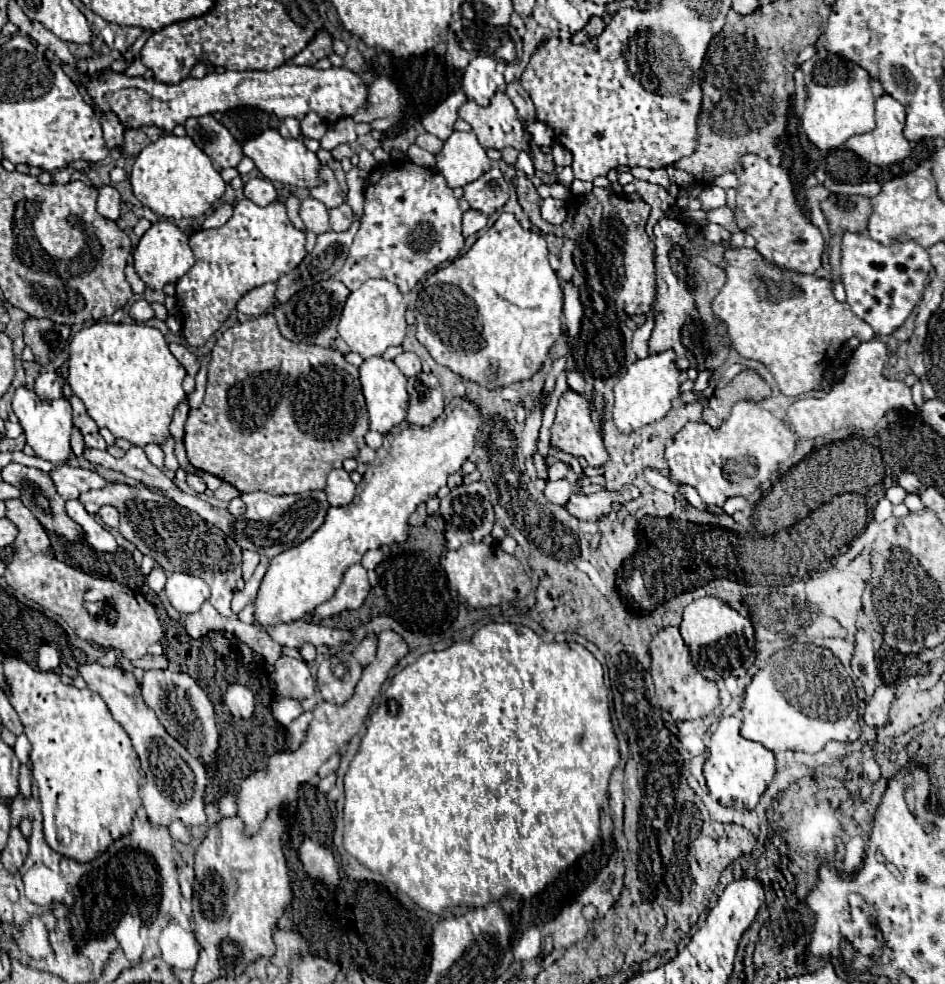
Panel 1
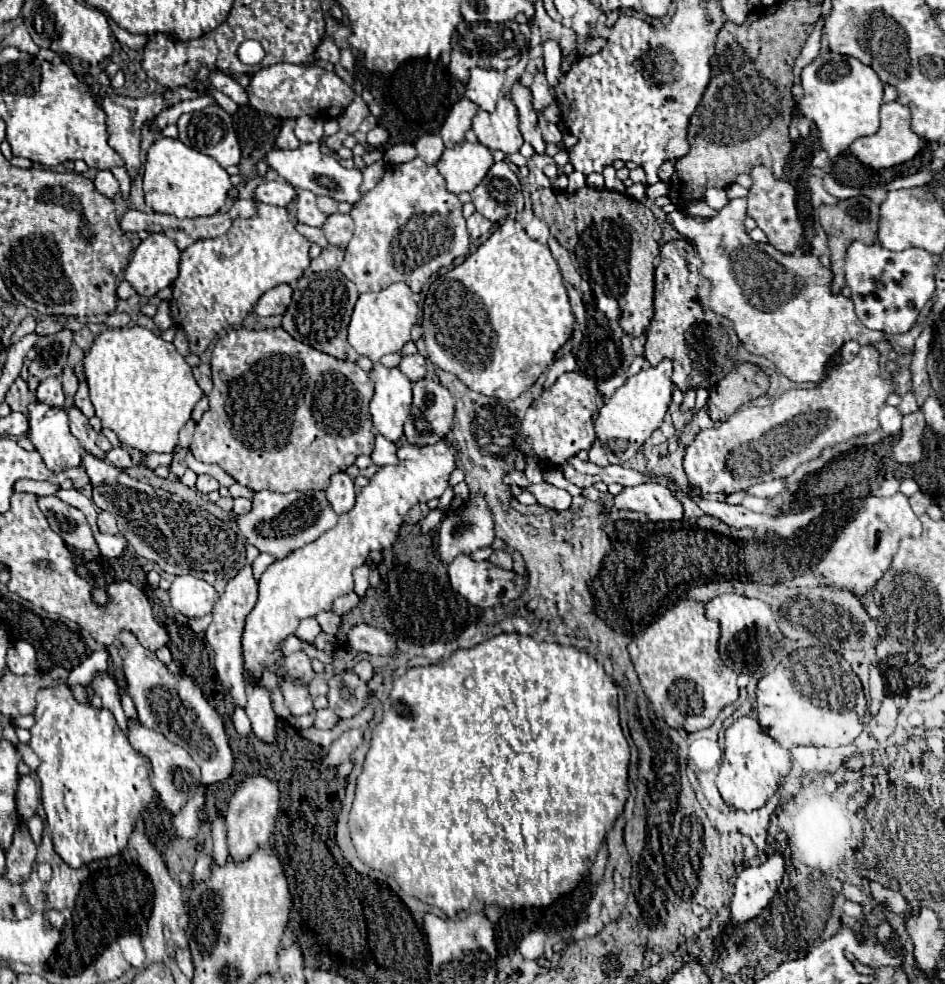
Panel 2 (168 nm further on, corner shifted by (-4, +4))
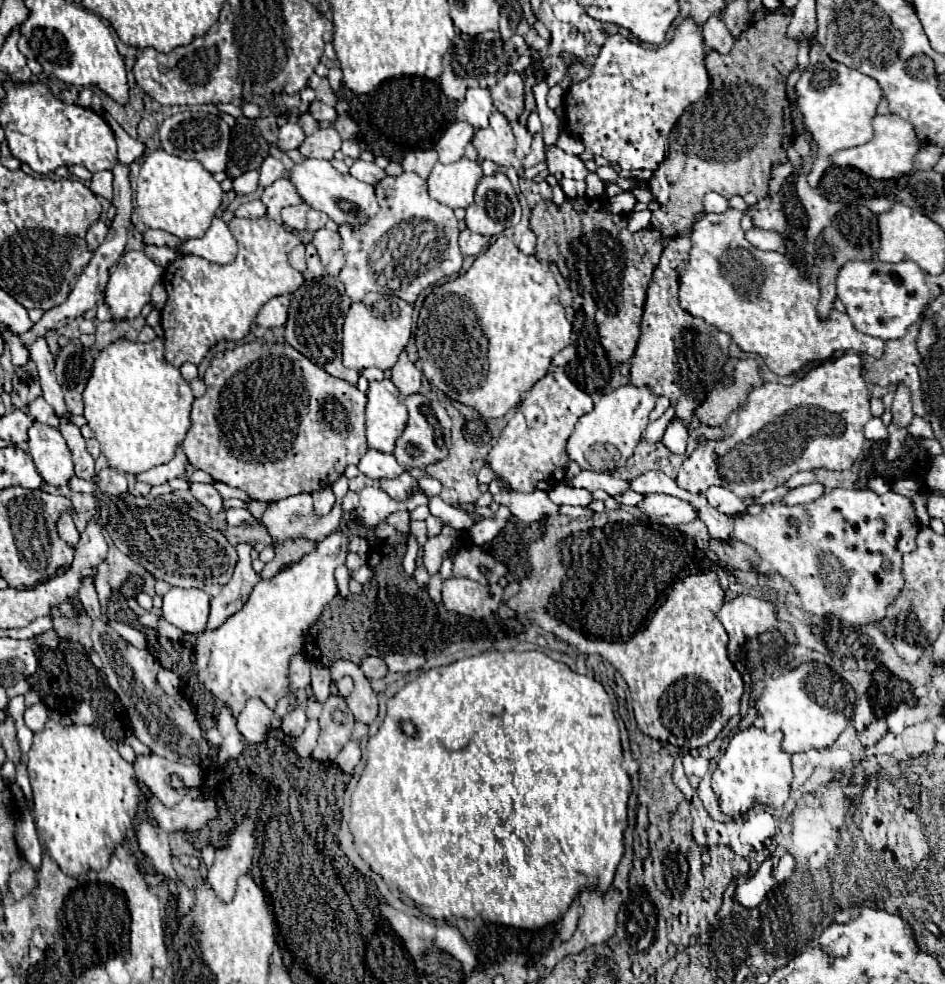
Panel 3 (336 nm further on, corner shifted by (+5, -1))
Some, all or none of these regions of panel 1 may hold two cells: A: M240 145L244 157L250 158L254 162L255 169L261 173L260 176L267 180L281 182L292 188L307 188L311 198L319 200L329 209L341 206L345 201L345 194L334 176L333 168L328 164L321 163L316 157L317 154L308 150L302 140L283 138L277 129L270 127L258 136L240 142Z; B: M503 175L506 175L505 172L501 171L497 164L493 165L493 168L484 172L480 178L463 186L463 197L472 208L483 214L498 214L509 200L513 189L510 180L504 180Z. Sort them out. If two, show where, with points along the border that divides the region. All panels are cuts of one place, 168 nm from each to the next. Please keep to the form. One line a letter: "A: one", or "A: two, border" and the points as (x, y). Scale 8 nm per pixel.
A: two, border (320, 162), (317, 167), (320, 182), (309, 190)
B: one

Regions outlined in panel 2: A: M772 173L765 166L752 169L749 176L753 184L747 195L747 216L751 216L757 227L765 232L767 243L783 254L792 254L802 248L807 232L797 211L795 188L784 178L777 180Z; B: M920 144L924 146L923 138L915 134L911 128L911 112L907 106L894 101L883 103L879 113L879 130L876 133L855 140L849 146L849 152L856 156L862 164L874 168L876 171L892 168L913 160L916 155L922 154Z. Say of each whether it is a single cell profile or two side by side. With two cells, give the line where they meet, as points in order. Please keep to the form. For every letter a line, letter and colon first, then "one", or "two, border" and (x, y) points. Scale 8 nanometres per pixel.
A: one
B: one

